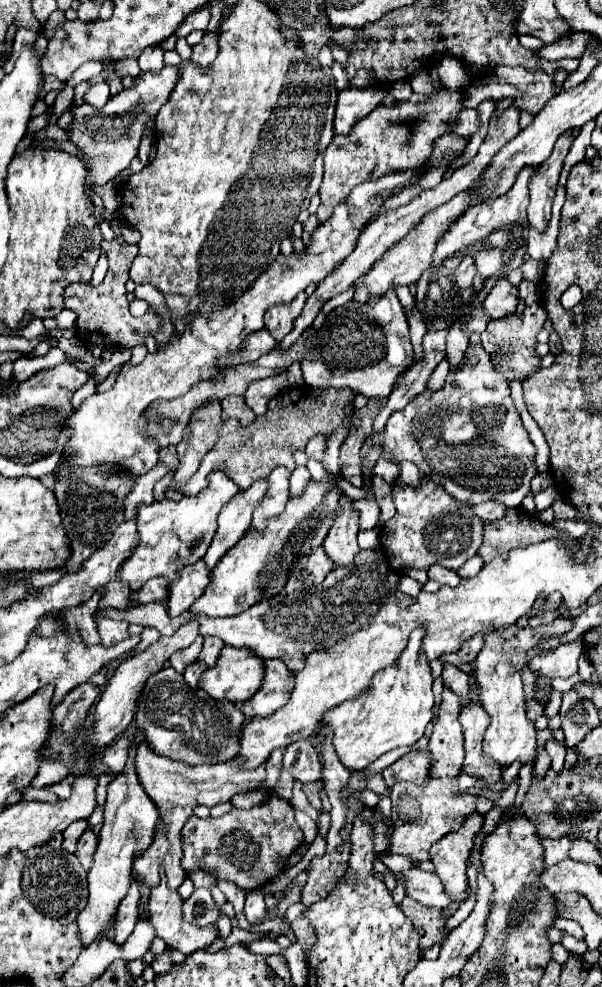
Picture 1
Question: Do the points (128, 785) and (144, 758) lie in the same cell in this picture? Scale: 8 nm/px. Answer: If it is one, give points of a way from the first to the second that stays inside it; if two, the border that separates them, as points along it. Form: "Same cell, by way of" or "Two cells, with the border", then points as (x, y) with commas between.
Two cells, with the border (113, 777), (119, 776), (124, 772), (127, 761), (131, 753), (134, 752), (134, 764), (138, 780), (144, 792), (156, 805), (158, 812)

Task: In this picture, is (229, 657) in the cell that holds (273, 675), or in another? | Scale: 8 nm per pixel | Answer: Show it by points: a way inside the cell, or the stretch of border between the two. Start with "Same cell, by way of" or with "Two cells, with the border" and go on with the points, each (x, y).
Two cells, with the border (236, 705), (237, 703), (244, 703), (250, 700), (250, 698), (254, 696), (254, 694), (261, 688), (262, 680), (264, 679), (263, 659)

